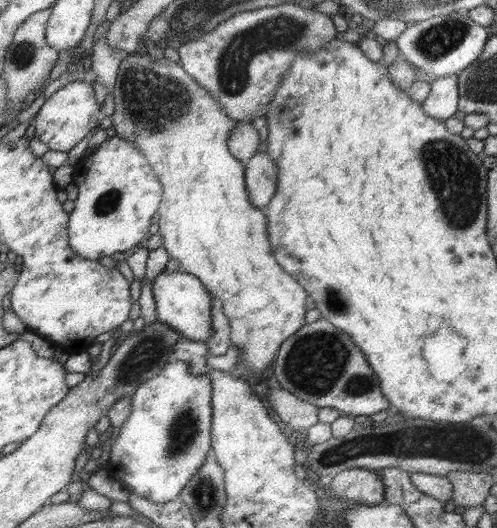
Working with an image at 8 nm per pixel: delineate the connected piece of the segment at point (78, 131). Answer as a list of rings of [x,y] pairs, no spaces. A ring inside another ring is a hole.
[[[73,81],[55,91],[39,109],[33,122],[36,124],[34,138],[39,139],[55,152],[67,152],[75,148],[103,118],[101,107],[97,104],[92,84]]]

